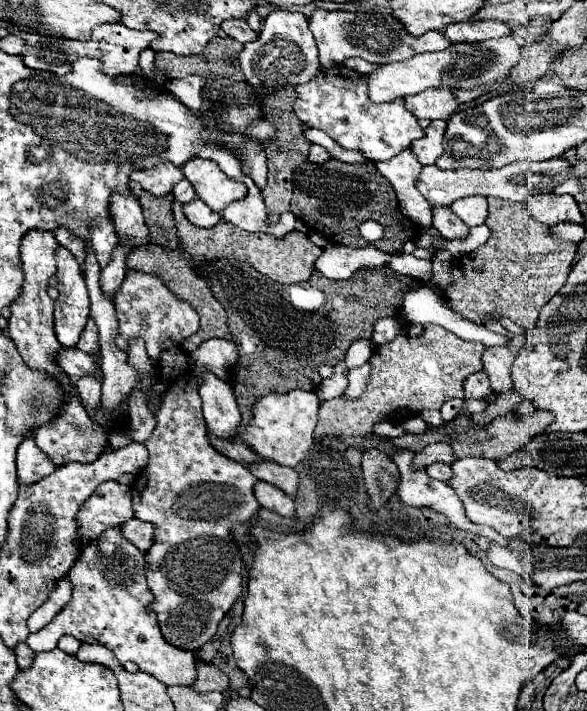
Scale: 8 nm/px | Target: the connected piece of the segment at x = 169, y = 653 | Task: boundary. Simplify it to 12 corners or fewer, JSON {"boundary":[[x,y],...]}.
{"boundary":[[103,531],[69,571],[67,607],[27,645],[63,635],[111,649],[167,687],[193,685],[195,655],[169,645],[145,553]]}

